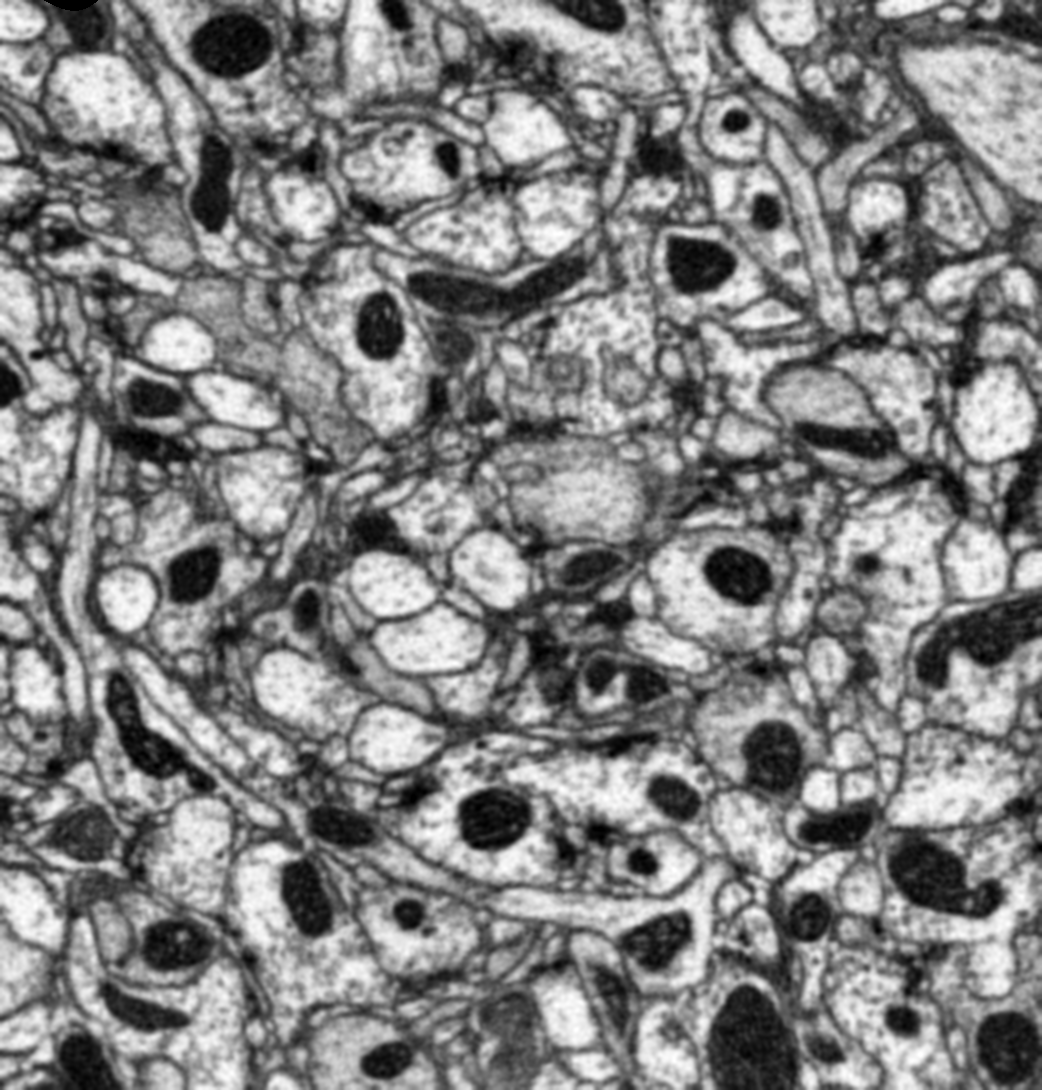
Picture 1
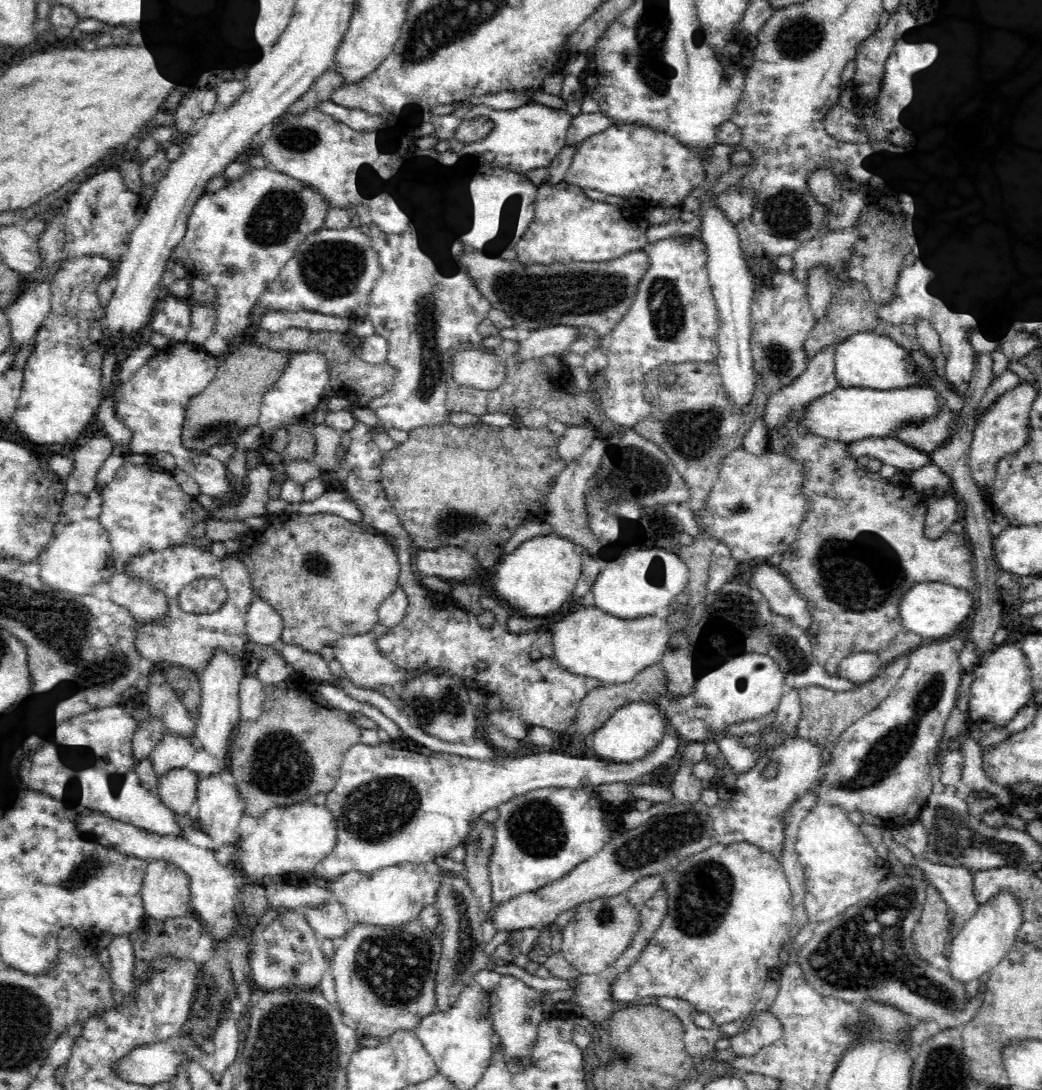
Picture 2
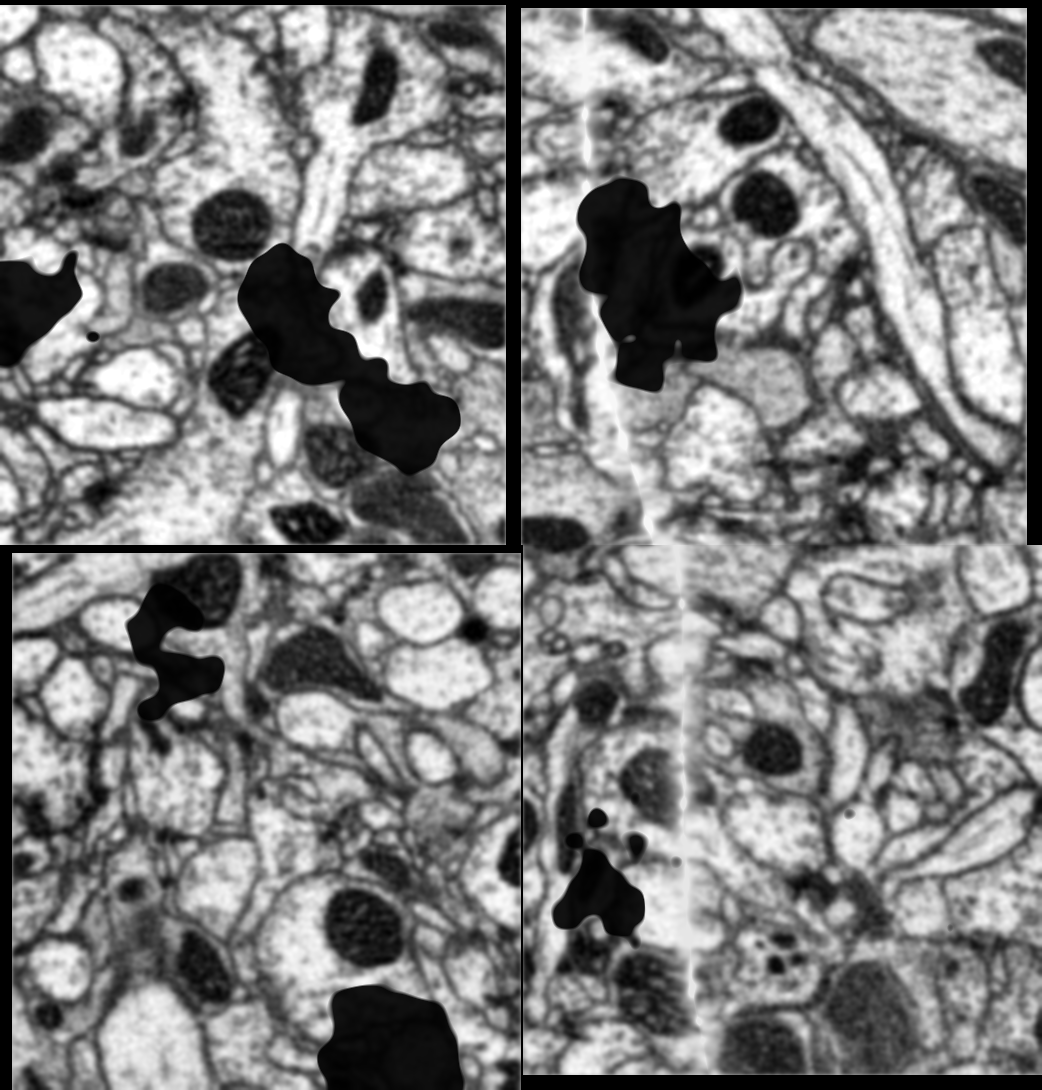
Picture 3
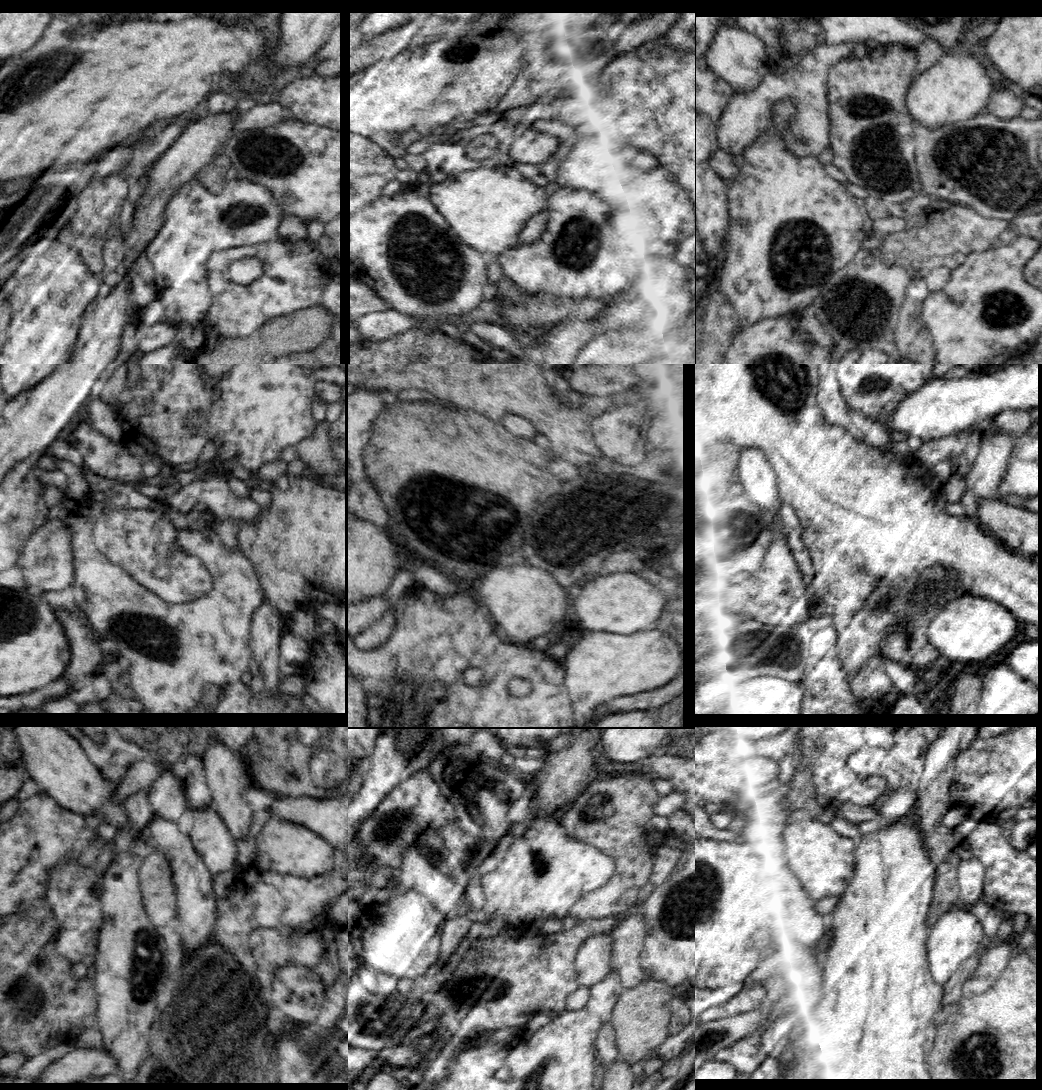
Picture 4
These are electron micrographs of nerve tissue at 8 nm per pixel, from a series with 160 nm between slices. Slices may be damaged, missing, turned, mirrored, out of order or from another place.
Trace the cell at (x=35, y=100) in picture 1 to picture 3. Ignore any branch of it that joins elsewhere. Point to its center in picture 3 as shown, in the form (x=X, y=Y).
(x=18, y=65)

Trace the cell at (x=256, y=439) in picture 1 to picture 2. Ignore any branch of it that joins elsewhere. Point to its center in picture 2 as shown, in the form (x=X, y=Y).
(x=892, y=451)

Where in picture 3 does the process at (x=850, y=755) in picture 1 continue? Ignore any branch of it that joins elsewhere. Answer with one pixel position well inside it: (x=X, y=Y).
(x=921, y=785)

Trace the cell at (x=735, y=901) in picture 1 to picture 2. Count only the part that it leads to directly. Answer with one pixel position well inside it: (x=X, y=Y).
(x=331, y=921)

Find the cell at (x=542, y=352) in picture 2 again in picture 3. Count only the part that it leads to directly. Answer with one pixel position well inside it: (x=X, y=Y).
(x=449, y=352)

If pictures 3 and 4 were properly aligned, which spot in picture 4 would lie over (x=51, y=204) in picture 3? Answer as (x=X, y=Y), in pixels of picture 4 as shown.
(x=966, y=227)

